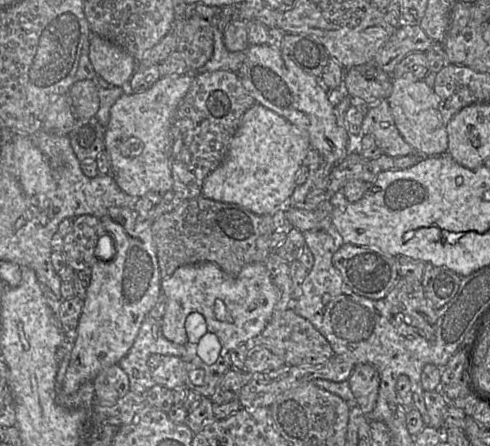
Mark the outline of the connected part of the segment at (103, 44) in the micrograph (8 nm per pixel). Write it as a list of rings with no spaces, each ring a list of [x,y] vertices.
[[[93,34],[89,58],[97,75],[116,87],[128,87],[137,61],[127,51],[105,38]]]

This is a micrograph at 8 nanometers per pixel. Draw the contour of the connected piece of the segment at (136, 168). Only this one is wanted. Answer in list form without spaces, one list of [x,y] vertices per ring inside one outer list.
[[[191,73],[161,77],[145,92],[125,93],[111,107],[105,132],[105,151],[111,158],[111,175],[119,188],[129,196],[141,198],[149,192],[162,196],[172,190],[171,154],[173,139],[171,128],[178,106],[188,93],[194,76]]]

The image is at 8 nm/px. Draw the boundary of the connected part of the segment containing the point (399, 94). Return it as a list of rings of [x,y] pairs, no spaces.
[[[404,77],[392,80],[393,90],[387,99],[395,125],[416,153],[440,156],[448,150],[447,128],[439,111],[439,97],[423,80]]]

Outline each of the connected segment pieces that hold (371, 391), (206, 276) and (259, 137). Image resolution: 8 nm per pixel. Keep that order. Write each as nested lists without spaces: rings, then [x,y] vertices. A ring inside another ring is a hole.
[[[356,364],[348,383],[360,410],[368,416],[378,397],[380,377],[377,370],[370,364]]]
[[[212,262],[184,265],[161,281],[162,293],[166,296],[166,311],[162,318],[164,337],[176,344],[197,344],[207,333],[215,334],[220,342],[220,355],[226,356],[240,344],[257,339],[272,317],[280,293],[273,284],[264,263],[245,265],[236,278],[230,277]]]
[[[255,103],[242,116],[220,165],[204,180],[202,195],[239,205],[257,215],[271,215],[296,188],[297,172],[311,149],[308,134],[272,110]]]

